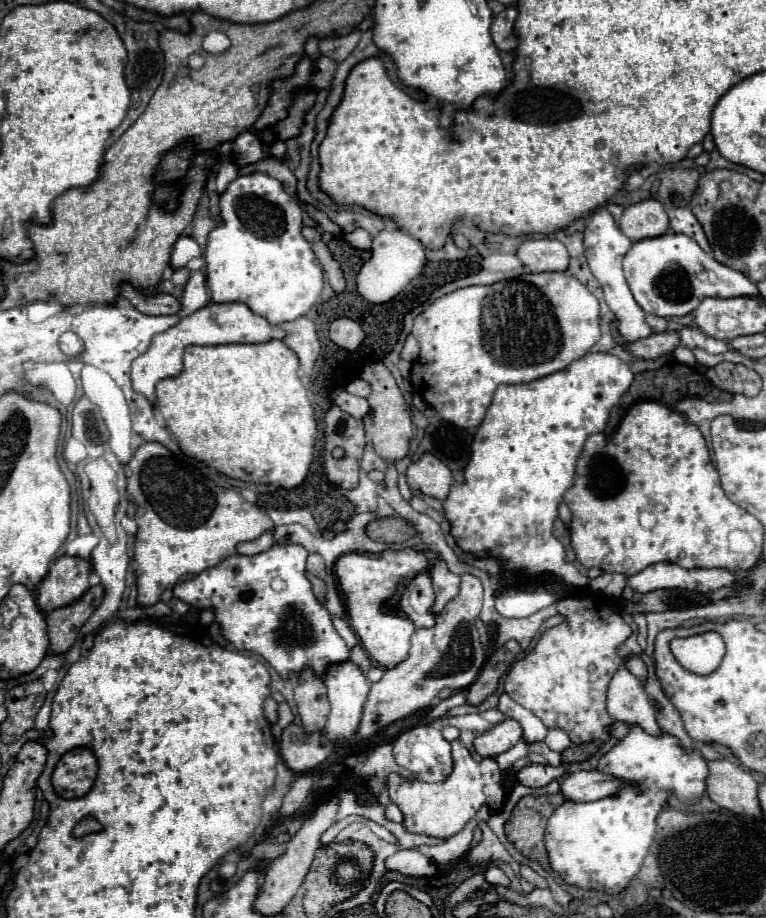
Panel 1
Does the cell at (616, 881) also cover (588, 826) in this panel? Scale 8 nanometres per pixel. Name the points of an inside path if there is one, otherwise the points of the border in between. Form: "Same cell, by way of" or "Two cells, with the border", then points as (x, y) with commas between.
Same cell, by way of (599, 864)

